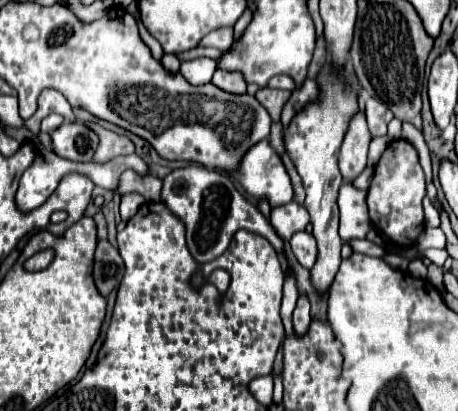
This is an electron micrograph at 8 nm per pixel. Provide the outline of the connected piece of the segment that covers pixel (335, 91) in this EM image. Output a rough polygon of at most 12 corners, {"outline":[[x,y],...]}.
{"outline":[[350,67],[286,129],[324,295],[340,265],[338,147],[362,87]]}

